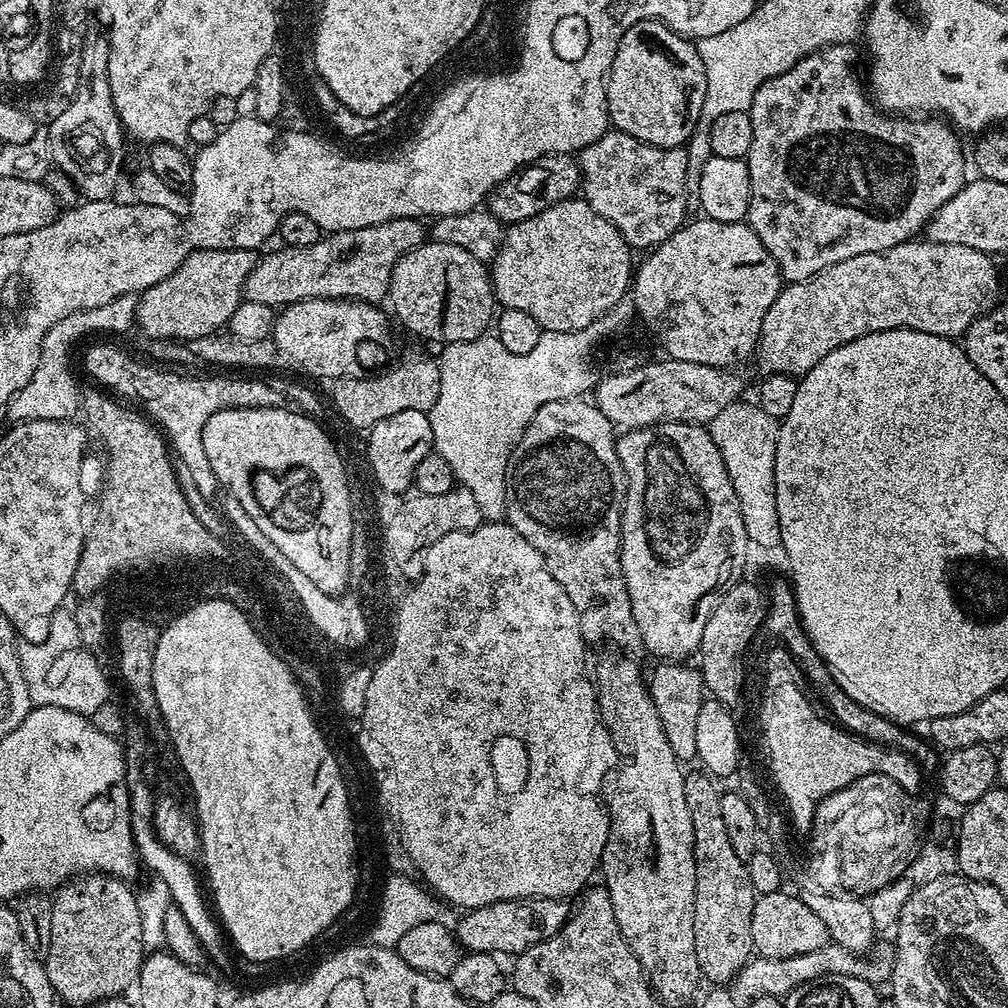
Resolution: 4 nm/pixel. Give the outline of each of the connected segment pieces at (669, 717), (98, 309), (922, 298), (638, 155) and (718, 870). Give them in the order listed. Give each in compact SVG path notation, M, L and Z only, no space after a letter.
M660 662L655 666L652 676L647 677L648 693L654 702L654 710L658 710L658 718L662 722L662 730L666 730L666 742L670 742L670 750L682 762L696 760L698 750L698 710L702 710L706 699L704 681L699 671L691 668L688 662Z
M129 294L119 296L106 306L94 306L90 310L78 310L74 314L66 314L42 338L42 350L38 354L38 366L34 366L34 374L18 394L8 404L7 419L12 422L21 420L70 420L81 411L82 387L72 373L72 347L83 336L91 332L124 332L133 327L136 318L137 297Z
M913 238L904 244L890 246L890 250L854 254L854 258L834 262L834 266L808 280L781 287L774 306L770 306L770 310L766 310L766 318L762 318L754 360L760 363L764 374L799 378L822 362L830 350L838 350L838 346L846 346L846 342L854 342L854 338L862 338L866 334L909 328L935 336L963 337L976 317L984 315L997 303L1000 280L996 277L992 260L989 253L970 250L970 246L946 246L927 238Z
M609 130L590 146L578 153L582 196L606 222L610 222L622 234L633 249L651 250L676 233L685 219L684 187L686 186L687 154L684 148L659 148L650 146L625 132Z
M700 770L689 771L684 778L686 806L690 806L690 822L694 822L694 954L698 954L700 975L709 985L728 986L754 956L750 922L754 922L757 894L750 886L746 861L730 846L720 808L721 789L715 783Z

